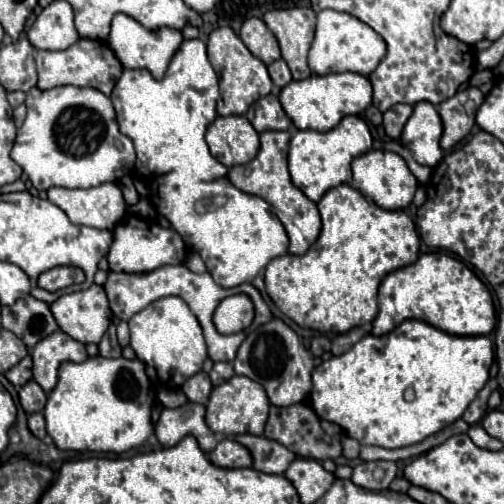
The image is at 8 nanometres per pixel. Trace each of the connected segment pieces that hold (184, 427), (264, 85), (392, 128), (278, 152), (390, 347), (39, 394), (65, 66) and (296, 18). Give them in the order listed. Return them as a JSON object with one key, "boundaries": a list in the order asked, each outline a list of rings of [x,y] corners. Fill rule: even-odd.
{"boundaries":[[[[188,402],[174,410],[162,410],[156,424],[156,438],[162,446],[178,444],[186,434],[192,434],[204,452],[212,452],[218,444],[214,432],[204,422],[204,406]]],[[[216,28],[208,38],[208,58],[220,78],[220,98],[217,102],[219,116],[241,115],[248,110],[248,106],[270,94],[272,80],[268,76],[266,64],[260,62],[252,52],[244,46],[240,36],[232,28]]],[[[396,104],[384,112],[384,130],[390,138],[400,138],[404,122],[410,118],[412,106],[410,104]]],[[[268,130],[268,132],[260,134],[260,140],[262,140],[262,146],[260,146],[258,156],[248,164],[232,166],[228,170],[228,178],[238,190],[242,190],[246,194],[258,194],[260,198],[264,198],[274,208],[276,216],[280,218],[280,222],[284,224],[284,228],[288,232],[288,238],[290,238],[288,252],[304,254],[320,234],[320,214],[318,214],[316,204],[312,200],[308,200],[290,180],[288,164],[286,164],[290,134]]],[[[406,320],[396,326],[396,330],[384,336],[368,334],[348,352],[322,362],[312,374],[314,388],[310,392],[310,406],[322,420],[338,424],[360,444],[374,444],[382,448],[412,446],[464,414],[466,406],[488,382],[492,362],[494,344],[488,335],[456,336],[420,320]]],[[[30,380],[22,386],[22,390],[18,394],[18,400],[20,400],[20,406],[24,408],[26,414],[42,412],[44,406],[46,406],[46,394],[34,380]]],[[[82,38],[80,42],[60,52],[38,50],[36,68],[38,68],[38,88],[40,90],[52,90],[56,86],[90,86],[90,88],[100,90],[106,96],[110,96],[110,92],[114,90],[124,70],[124,66],[120,64],[120,60],[116,58],[116,54],[106,42],[90,40],[90,38]]],[[[312,8],[272,10],[264,14],[264,22],[274,32],[282,50],[282,58],[292,70],[292,78],[294,80],[308,78],[312,72],[308,68],[306,56],[314,40],[316,28],[314,10]]]]}

